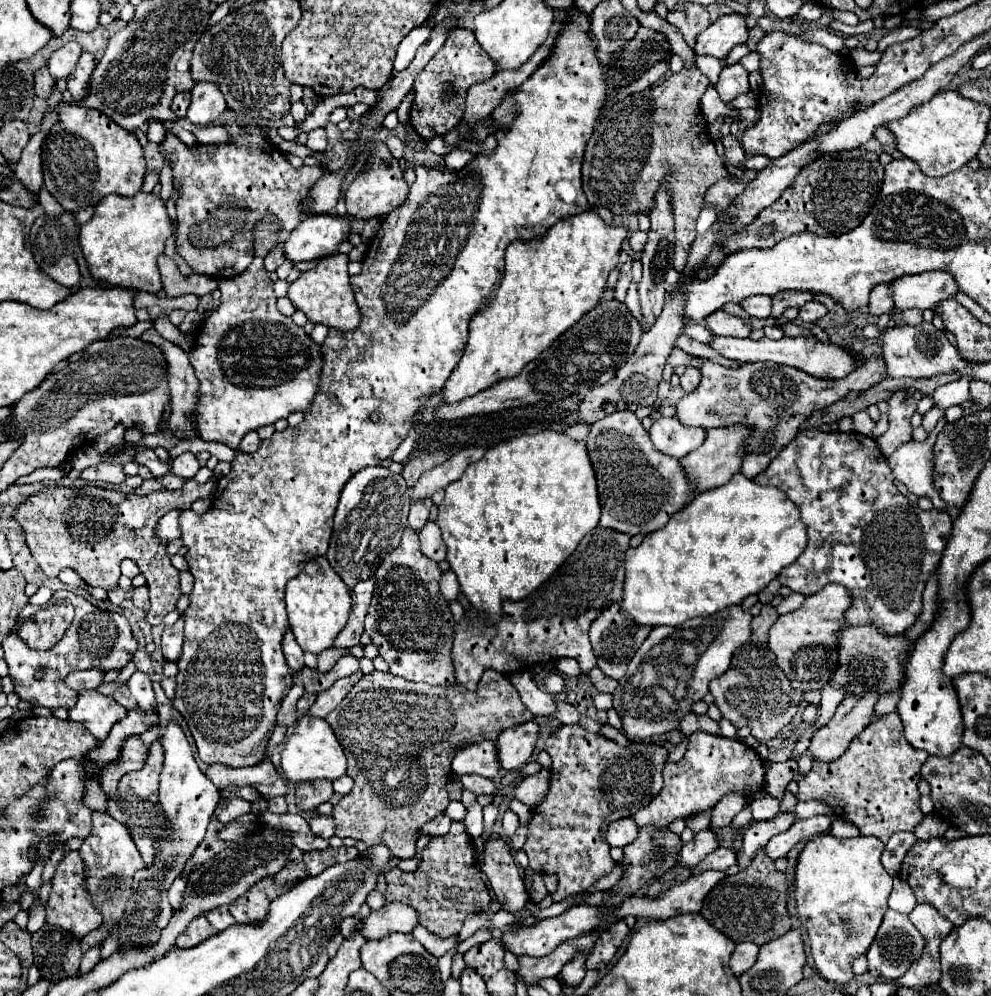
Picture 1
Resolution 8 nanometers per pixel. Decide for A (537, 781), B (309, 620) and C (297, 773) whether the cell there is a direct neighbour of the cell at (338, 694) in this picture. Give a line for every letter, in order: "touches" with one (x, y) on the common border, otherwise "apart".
A: apart
B: apart
C: touches (315, 716)

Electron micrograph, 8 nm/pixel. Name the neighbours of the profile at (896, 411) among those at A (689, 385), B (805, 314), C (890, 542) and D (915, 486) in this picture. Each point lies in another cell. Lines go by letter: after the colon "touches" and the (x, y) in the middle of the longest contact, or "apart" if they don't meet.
A: apart
B: apart
C: touches (880, 449)
D: touches (898, 446)

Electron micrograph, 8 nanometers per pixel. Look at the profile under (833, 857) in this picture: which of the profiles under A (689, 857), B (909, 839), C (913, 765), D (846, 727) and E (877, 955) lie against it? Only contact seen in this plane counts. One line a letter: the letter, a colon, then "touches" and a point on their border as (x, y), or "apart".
A: apart
B: touches (882, 862)
C: touches (873, 836)
D: apart
E: touches (876, 932)

